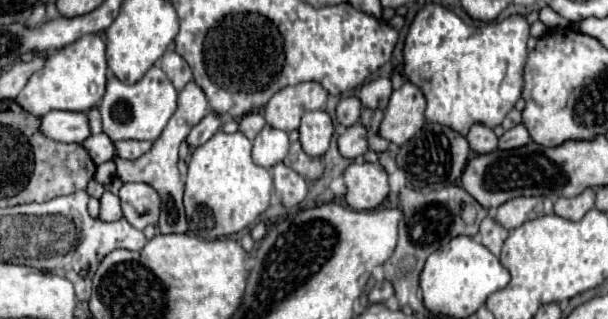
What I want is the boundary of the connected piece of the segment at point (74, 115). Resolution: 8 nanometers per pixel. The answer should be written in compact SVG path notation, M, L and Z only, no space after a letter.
M49 112L41 118L41 134L55 142L83 142L89 136L89 122L83 112Z

